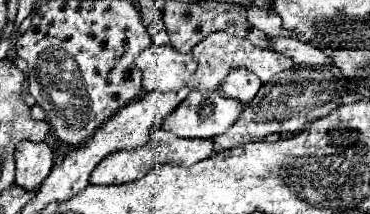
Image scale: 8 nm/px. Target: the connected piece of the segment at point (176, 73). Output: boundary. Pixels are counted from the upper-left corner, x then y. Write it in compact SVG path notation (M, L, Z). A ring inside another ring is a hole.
M151 44L135 58L137 68L143 72L143 88L147 92L171 92L183 88L197 68L191 52L183 54L173 50L171 44L155 46Z

